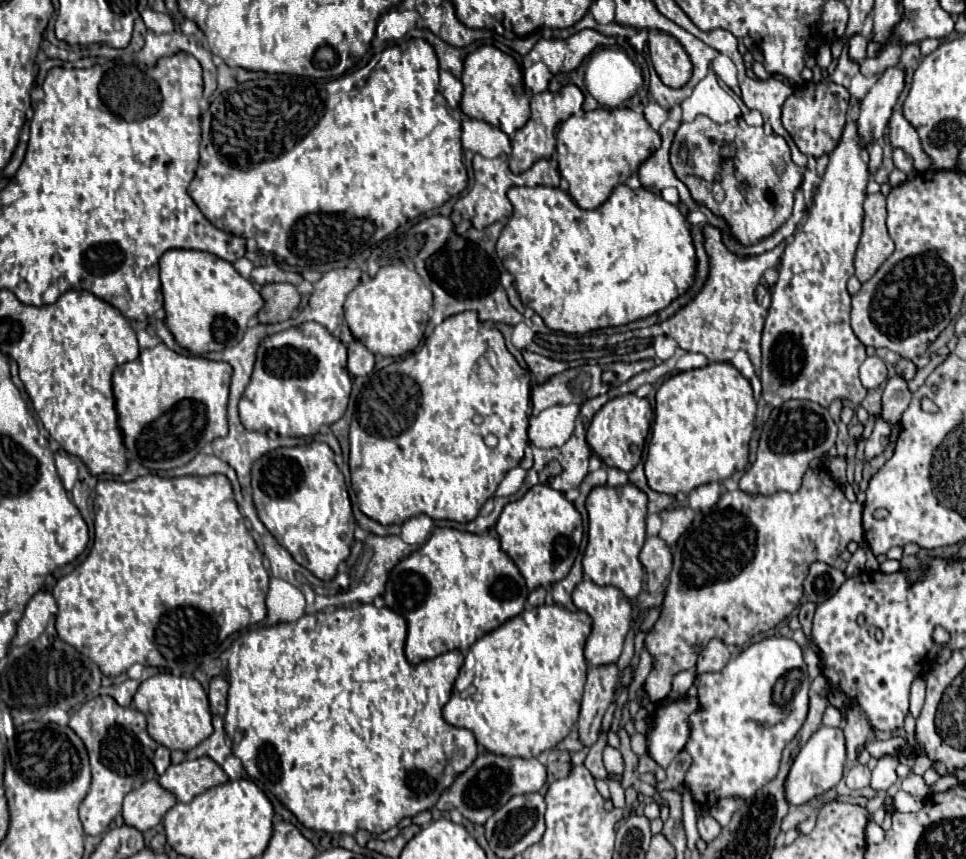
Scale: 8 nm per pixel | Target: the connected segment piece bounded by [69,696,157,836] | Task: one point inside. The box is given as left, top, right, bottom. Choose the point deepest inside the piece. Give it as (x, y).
(116, 738)

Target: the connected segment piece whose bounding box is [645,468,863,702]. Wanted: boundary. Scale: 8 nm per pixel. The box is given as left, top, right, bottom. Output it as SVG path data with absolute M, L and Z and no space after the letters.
M809 468L795 494L775 492L771 496L747 494L743 490L725 492L719 504L707 514L695 516L691 528L677 540L673 552L673 570L655 626L645 636L645 648L653 656L653 670L645 680L645 692L653 702L667 698L671 680L677 672L689 670L697 662L699 650L711 640L721 638L727 646L743 646L755 634L767 632L783 622L801 602L803 580L813 562L835 564L851 540L863 540L861 504L851 504L841 486L825 468Z

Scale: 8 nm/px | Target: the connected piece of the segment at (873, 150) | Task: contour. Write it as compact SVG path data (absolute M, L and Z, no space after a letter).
M873 140L873 142L871 142L871 146L869 146L869 156L871 156L871 162L869 162L869 170L871 170L871 172L875 172L875 170L879 168L879 164L881 164L881 156L883 156L881 144L879 144L877 140Z

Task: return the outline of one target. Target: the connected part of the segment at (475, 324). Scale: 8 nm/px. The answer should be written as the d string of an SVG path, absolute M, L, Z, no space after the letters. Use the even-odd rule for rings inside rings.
M475 312L449 316L433 330L421 350L371 374L361 388L349 432L349 468L359 510L369 518L381 524L403 524L407 518L427 514L433 520L471 522L485 500L495 496L503 476L519 466L527 446L529 372L509 354L495 325L491 323L490 330L485 325ZM487 350L497 354L495 368L487 362Z

